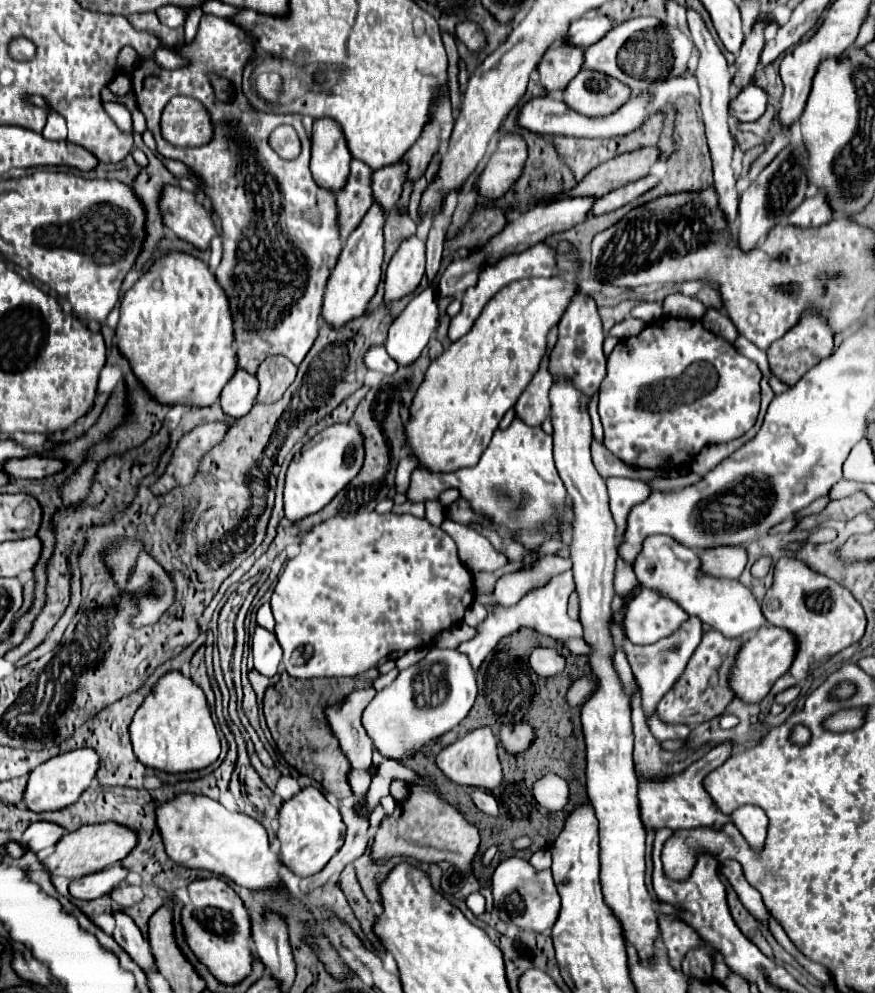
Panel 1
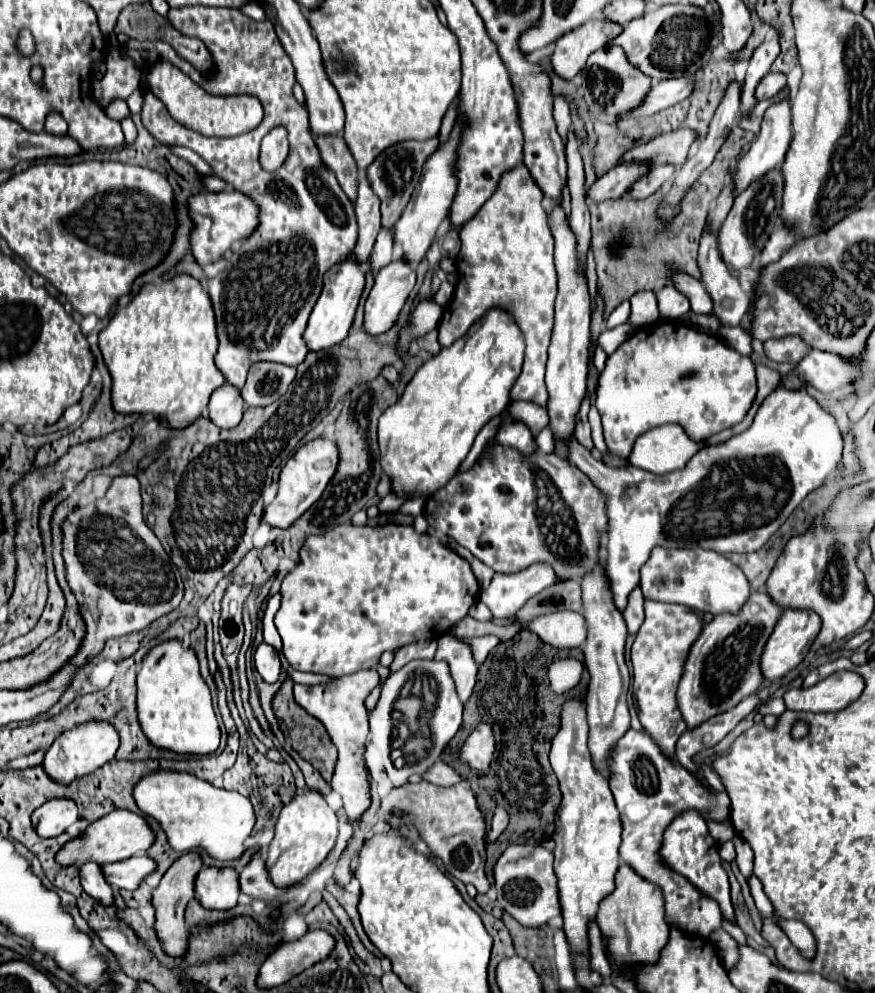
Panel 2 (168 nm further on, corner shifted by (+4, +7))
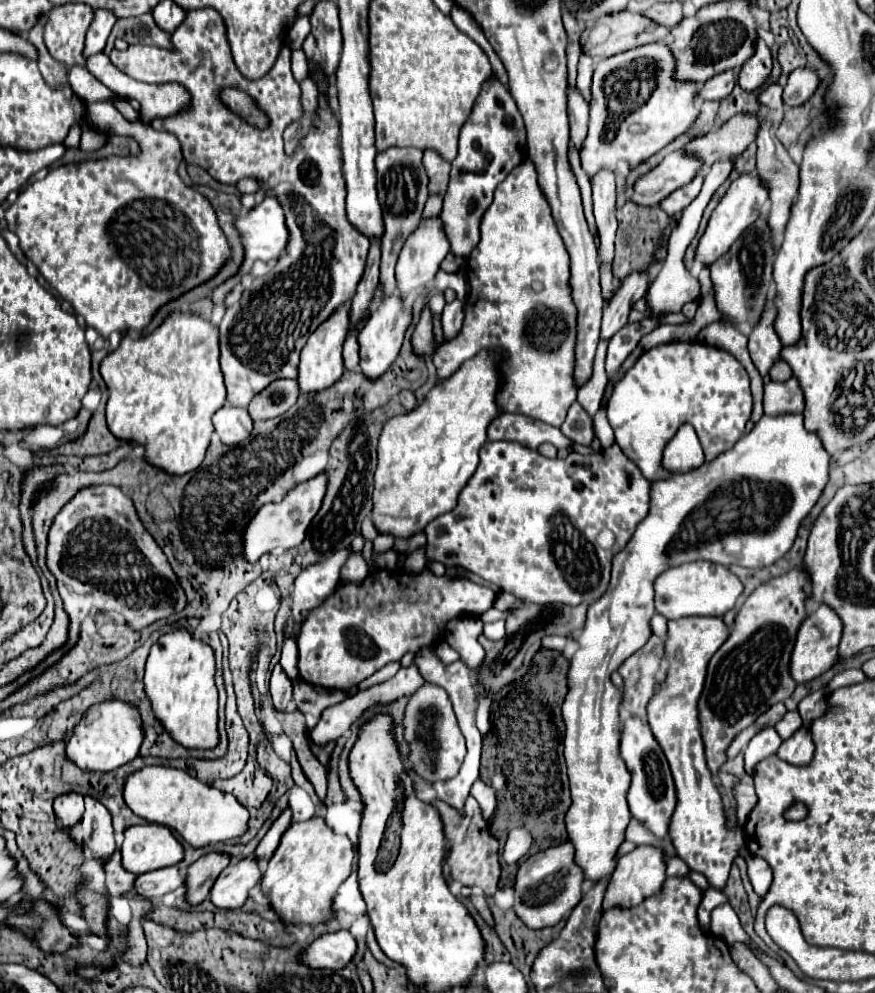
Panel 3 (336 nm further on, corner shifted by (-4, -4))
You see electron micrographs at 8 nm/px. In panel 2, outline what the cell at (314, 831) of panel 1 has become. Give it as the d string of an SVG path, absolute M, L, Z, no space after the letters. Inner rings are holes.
M305 792L295 796L295 800L281 808L279 820L275 824L275 838L267 848L265 868L271 882L277 888L289 888L309 876L333 850L339 834L337 814L327 806L319 792Z

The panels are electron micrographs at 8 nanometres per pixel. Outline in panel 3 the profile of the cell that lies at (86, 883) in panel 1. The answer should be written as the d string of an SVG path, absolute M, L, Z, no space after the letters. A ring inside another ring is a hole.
M163 867L163 869L155 869L155 871L139 875L133 883L133 889L141 897L155 899L169 891L175 891L177 887L183 885L183 881L185 881L185 877L179 875L177 867Z

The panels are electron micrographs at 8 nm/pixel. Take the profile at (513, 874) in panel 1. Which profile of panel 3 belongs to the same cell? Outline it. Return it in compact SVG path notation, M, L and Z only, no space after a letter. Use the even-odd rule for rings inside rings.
M567 841L557 847L549 847L545 851L529 855L519 863L519 871L515 877L513 911L525 925L529 925L529 929L553 927L561 919L565 919L581 901L581 885L583 873L573 863L573 845Z

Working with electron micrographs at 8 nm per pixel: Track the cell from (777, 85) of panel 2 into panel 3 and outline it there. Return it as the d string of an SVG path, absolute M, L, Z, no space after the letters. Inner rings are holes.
M795 69L783 89L783 103L789 107L803 105L817 89L817 75L811 69Z

